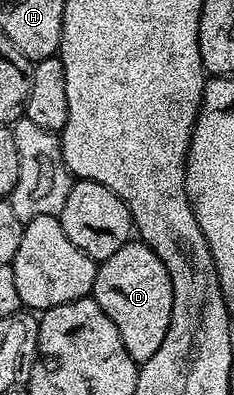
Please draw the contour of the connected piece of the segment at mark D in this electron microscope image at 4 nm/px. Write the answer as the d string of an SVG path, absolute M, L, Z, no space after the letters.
M131 241L120 249L116 249L116 253L112 253L112 257L103 259L97 264L94 273L92 298L100 305L100 309L104 309L104 313L108 313L108 317L114 322L120 333L120 341L124 341L124 349L128 349L128 357L132 357L134 362L139 365L147 363L152 357L152 353L156 353L156 349L160 349L160 345L164 345L164 337L168 333L168 325L172 317L173 292L168 269L164 269L160 257L156 257L152 248L141 241Z

